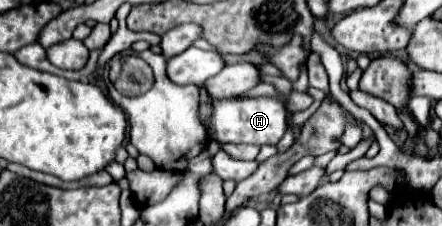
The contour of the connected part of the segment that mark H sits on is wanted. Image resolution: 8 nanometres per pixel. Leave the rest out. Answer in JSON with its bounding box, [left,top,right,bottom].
[210,97,286,145]

